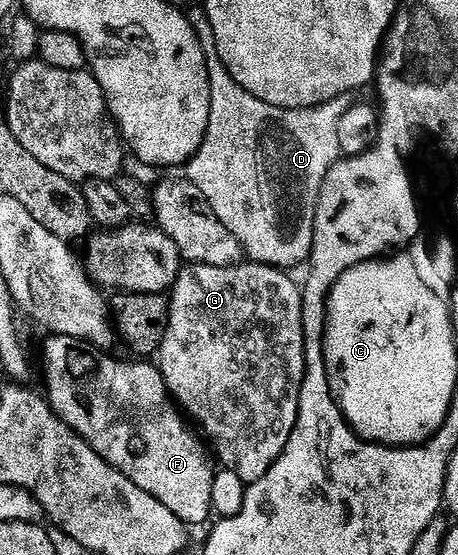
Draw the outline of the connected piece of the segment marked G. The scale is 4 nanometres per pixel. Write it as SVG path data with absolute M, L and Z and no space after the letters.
M251 260L245 261L243 264L226 267L188 264L181 269L180 275L178 275L176 278L176 282L172 285L170 291L170 301L168 304L168 327L166 328L164 339L162 340L162 344L160 345L158 351L158 359L160 358L160 362L158 361L159 372L163 376L164 382L168 386L169 395L171 395L171 397L174 399L175 405L179 407L179 409L183 411L183 413L187 415L187 417L191 419L191 421L195 423L197 427L199 427L202 434L202 429L204 429L205 435L203 434L203 437L207 439L210 446L210 441L212 441L213 447L211 446L211 449L214 451L214 454L214 449L216 449L216 454L218 457L220 457L221 464L224 465L234 477L241 478L241 480L244 481L244 484L251 484L257 482L258 480L262 480L262 476L266 476L266 472L270 472L270 468L274 464L274 460L278 460L278 456L282 456L282 452L286 448L286 440L290 440L290 432L294 432L294 424L298 420L298 408L300 407L302 384L305 382L304 373L306 372L306 352L304 351L304 295L301 287L298 285L298 282L295 282L295 280L292 278L287 278L287 276L289 275L285 273L283 269L276 269L272 266L261 266L259 262L253 262Z

